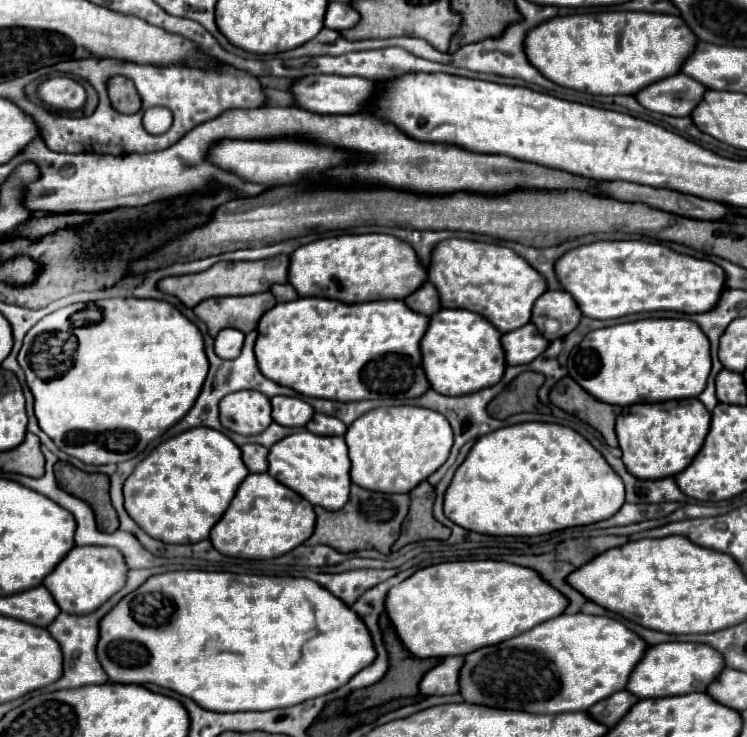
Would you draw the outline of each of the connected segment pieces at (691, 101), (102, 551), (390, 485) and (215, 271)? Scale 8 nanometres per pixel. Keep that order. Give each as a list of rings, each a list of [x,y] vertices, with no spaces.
[[[686,74],[670,76],[666,80],[654,82],[650,88],[642,88],[636,100],[652,112],[668,116],[690,116],[690,112],[702,100],[706,88]]]
[[[76,546],[66,558],[62,558],[54,572],[46,576],[44,586],[54,596],[60,610],[70,614],[88,614],[94,612],[100,604],[104,604],[112,594],[116,594],[126,584],[126,562],[116,548],[110,546]]]
[[[418,406],[376,408],[356,418],[346,434],[350,456],[350,478],[366,490],[384,494],[406,494],[434,474],[450,454],[450,424],[434,410]]]
[[[274,256],[264,258],[256,262],[218,262],[210,270],[204,270],[200,274],[188,274],[188,276],[176,276],[176,296],[188,306],[194,308],[202,300],[216,298],[216,296],[248,296],[270,290],[274,284],[288,282],[288,266],[290,256]]]

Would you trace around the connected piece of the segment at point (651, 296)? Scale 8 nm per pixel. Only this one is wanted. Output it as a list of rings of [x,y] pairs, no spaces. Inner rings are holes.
[[[640,240],[594,242],[570,250],[556,264],[564,290],[574,296],[584,316],[596,320],[656,310],[700,314],[714,310],[726,290],[726,272],[718,264]]]

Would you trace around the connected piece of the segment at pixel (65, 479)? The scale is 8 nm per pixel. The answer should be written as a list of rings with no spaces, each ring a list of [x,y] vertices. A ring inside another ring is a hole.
[[[58,462],[56,480],[64,492],[90,504],[90,508],[96,514],[98,530],[114,532],[118,528],[118,516],[110,504],[110,494],[108,494],[110,478],[106,474],[86,474],[82,470],[76,470],[72,464]]]

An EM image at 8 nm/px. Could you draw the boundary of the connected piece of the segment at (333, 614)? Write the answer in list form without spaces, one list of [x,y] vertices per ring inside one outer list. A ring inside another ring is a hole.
[[[206,570],[156,574],[138,590],[126,594],[100,620],[96,654],[114,682],[152,682],[188,696],[198,706],[214,712],[294,706],[340,688],[376,658],[364,622],[342,600],[312,580]]]

